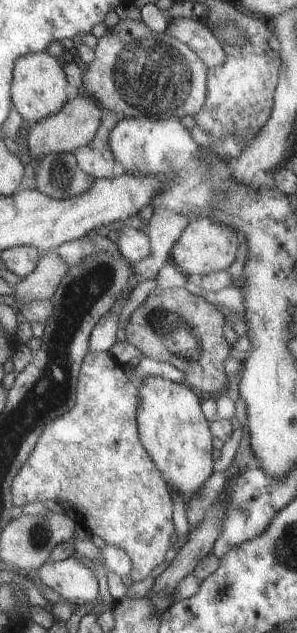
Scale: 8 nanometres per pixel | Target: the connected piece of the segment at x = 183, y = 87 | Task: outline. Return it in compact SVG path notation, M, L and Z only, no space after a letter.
M143 19L120 21L97 40L94 53L95 59L86 69L80 93L121 119L194 117L209 96L207 63L168 29L155 32Z

